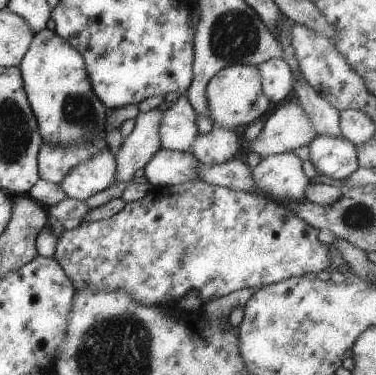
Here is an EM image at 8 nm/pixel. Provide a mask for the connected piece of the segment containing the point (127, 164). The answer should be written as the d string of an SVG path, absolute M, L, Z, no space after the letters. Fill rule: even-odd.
M157 108L139 112L132 131L123 139L114 157L116 181L131 181L136 169L141 169L160 150L158 127L162 111Z

